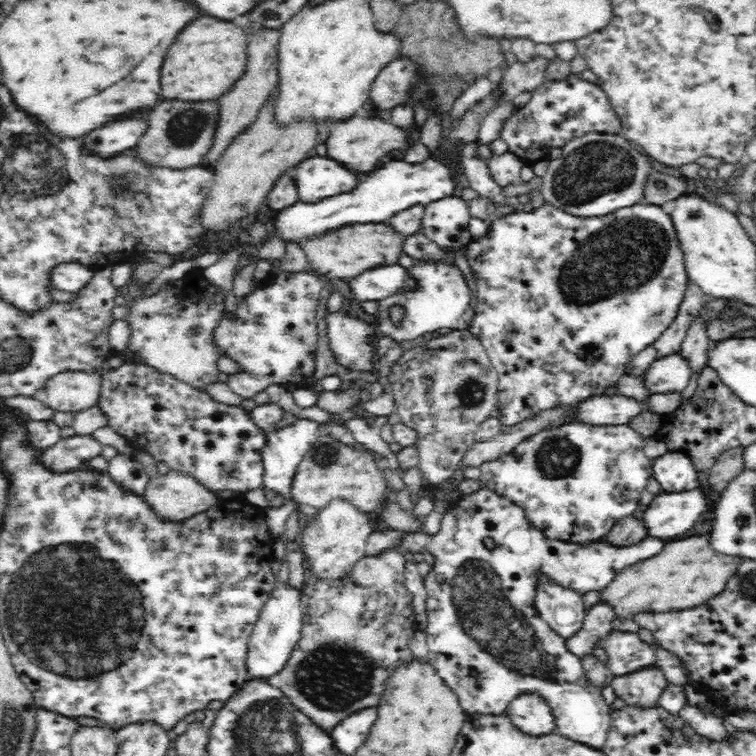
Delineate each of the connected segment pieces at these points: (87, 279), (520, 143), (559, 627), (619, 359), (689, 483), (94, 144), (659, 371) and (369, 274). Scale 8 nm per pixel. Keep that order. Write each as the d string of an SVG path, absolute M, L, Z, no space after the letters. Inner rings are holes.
M79 262L59 264L52 274L53 285L61 291L76 293L92 281L96 269Z
M571 74L560 81L544 80L532 91L532 98L516 108L504 124L500 139L516 156L533 163L543 159L552 148L561 148L572 138L588 133L621 135L621 120L609 104L607 94L594 83Z
M544 573L537 576L535 607L542 619L565 639L582 626L587 611L581 593L556 583Z
M641 202L604 216L587 218L569 214L546 203L540 208L526 209L524 212L515 212L500 219L490 220L490 223L492 226L489 232L478 242L473 240L466 250L466 258L476 278L478 289L473 301L475 314L471 324L466 328L480 340L499 374L497 404L500 404L498 417L502 424L513 425L534 418L544 410L558 406L573 406L591 396L604 395L609 386L616 385L619 378L626 374L626 364L632 357L654 344L678 315L688 288L689 277L669 207Z
M668 451L652 461L652 477L658 480L665 493L682 493L698 488L698 471L693 467L688 456L681 452Z
M147 114L144 118L124 118L122 122L112 122L112 126L102 126L88 134L88 138L82 138L84 148L92 156L100 158L114 158L126 150L131 150L136 146L140 135L144 132L147 125Z
M681 353L655 359L644 374L652 394L679 394L692 380L692 367Z
M394 263L364 270L362 274L348 280L348 286L358 302L379 301L393 292L412 290L413 280L408 277L405 268L399 263Z

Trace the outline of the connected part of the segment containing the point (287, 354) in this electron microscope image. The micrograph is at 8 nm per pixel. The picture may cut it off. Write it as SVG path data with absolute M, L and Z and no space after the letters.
M306 271L280 272L274 277L274 284L239 298L236 320L229 320L224 314L215 331L223 355L236 359L242 365L242 372L232 374L227 382L230 389L242 398L252 399L271 382L300 384L304 378L313 376L316 370L314 351L318 332L314 315L318 294L326 282Z

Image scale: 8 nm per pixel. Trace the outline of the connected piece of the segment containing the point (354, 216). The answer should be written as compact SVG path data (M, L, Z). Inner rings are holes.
M434 158L426 160L424 164L408 164L408 162L388 162L384 168L372 172L360 188L352 194L342 194L330 197L330 200L318 204L304 204L296 202L294 206L282 210L276 218L274 230L276 235L286 243L297 243L304 234L320 234L320 230L328 230L328 226L344 226L344 222L384 222L398 210L406 210L416 204L428 206L432 202L443 198L454 197L458 190L458 182L454 178L454 171Z

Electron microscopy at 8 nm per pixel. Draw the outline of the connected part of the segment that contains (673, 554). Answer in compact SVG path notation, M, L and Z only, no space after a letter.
M694 536L686 540L674 540L664 546L656 558L628 566L598 592L599 602L607 604L615 614L615 620L630 620L636 614L662 614L674 610L686 610L703 603L724 588L728 574L736 570L738 558L728 558L712 552L708 538Z

